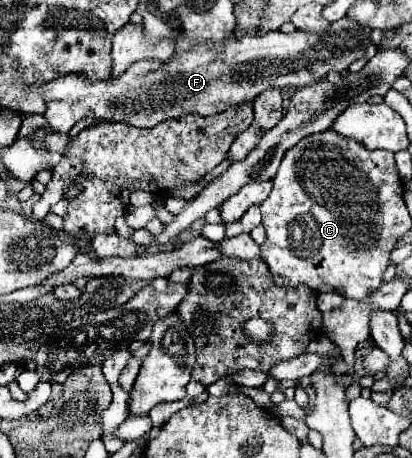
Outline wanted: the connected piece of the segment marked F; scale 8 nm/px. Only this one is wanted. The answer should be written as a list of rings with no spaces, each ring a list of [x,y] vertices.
[[[343,17],[331,23],[323,35],[303,31],[285,35],[281,31],[273,31],[263,37],[233,37],[225,43],[223,55],[211,55],[211,51],[199,43],[181,59],[139,61],[123,75],[109,77],[105,81],[89,81],[83,79],[83,75],[63,75],[39,87],[47,105],[45,121],[57,133],[67,133],[79,119],[85,117],[123,121],[133,127],[147,129],[189,113],[209,117],[225,111],[227,107],[253,101],[269,87],[299,89],[323,79],[331,71],[343,73],[355,59],[365,55],[365,49],[371,45],[369,33],[369,27],[359,27],[353,19]]]

